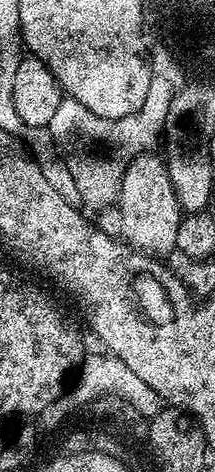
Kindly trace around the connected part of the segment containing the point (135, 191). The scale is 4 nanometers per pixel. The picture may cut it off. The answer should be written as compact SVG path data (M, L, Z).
M153 151L143 152L126 167L116 205L124 225L121 239L136 252L163 258L176 249L176 230L184 213L176 202L176 192L172 190L165 159L154 155Z

